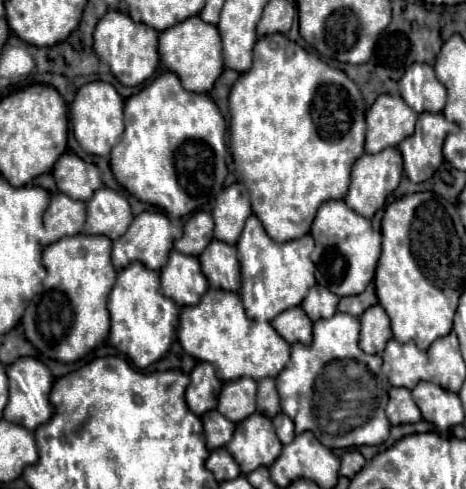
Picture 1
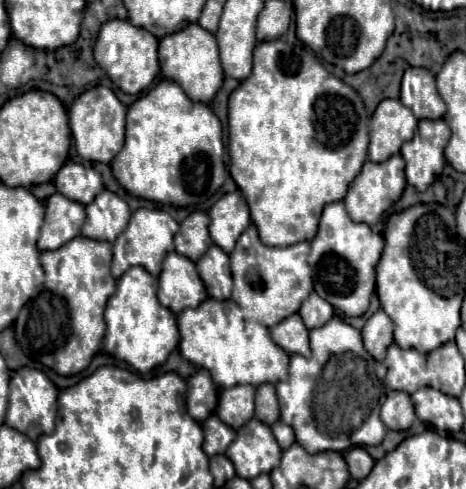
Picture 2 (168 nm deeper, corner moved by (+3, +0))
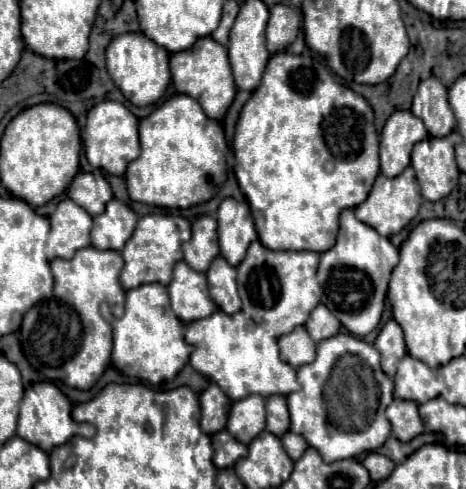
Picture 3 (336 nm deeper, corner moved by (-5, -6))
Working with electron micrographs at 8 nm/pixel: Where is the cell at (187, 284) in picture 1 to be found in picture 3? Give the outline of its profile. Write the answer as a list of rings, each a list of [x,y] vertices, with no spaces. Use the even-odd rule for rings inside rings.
[[[184,261],[176,263],[174,267],[174,279],[168,285],[168,295],[170,307],[182,323],[208,317],[216,311],[216,305],[208,295],[206,275],[200,271],[192,271],[192,267],[188,267],[188,263]]]

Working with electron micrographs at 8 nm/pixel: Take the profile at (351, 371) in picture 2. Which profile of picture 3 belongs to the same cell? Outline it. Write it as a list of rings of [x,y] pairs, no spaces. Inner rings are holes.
[[[338,333],[334,337],[328,337],[318,343],[316,359],[304,367],[298,367],[298,383],[300,391],[294,391],[286,397],[292,419],[290,431],[304,435],[308,445],[314,447],[326,463],[332,463],[336,459],[360,457],[362,453],[376,451],[390,437],[390,423],[384,411],[392,403],[394,381],[382,371],[380,353],[374,349],[374,345],[348,333]]]

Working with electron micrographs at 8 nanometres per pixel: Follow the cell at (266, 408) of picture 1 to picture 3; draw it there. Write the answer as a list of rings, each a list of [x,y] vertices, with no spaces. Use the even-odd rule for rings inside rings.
[[[270,395],[266,399],[266,429],[278,437],[290,429],[290,413],[284,395]]]

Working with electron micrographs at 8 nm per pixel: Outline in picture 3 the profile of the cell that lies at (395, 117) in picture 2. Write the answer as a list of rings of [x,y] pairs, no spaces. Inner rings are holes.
[[[394,111],[380,135],[380,171],[388,177],[400,175],[410,165],[410,151],[414,143],[426,139],[428,131],[410,111]]]

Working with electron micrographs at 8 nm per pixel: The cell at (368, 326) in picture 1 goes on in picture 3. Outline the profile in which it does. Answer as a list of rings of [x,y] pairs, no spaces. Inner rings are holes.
[[[390,319],[378,333],[374,347],[380,351],[382,357],[382,369],[388,377],[394,377],[396,373],[396,365],[398,361],[406,355],[406,345],[404,345],[404,335],[402,335],[402,327]]]

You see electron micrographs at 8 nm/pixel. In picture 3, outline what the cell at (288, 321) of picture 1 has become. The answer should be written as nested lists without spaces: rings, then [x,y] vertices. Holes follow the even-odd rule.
[[[302,325],[296,327],[294,331],[290,331],[288,335],[282,335],[278,339],[278,345],[280,345],[282,359],[296,369],[300,365],[312,363],[312,359],[316,357],[316,343],[308,335],[306,327],[302,327]]]

